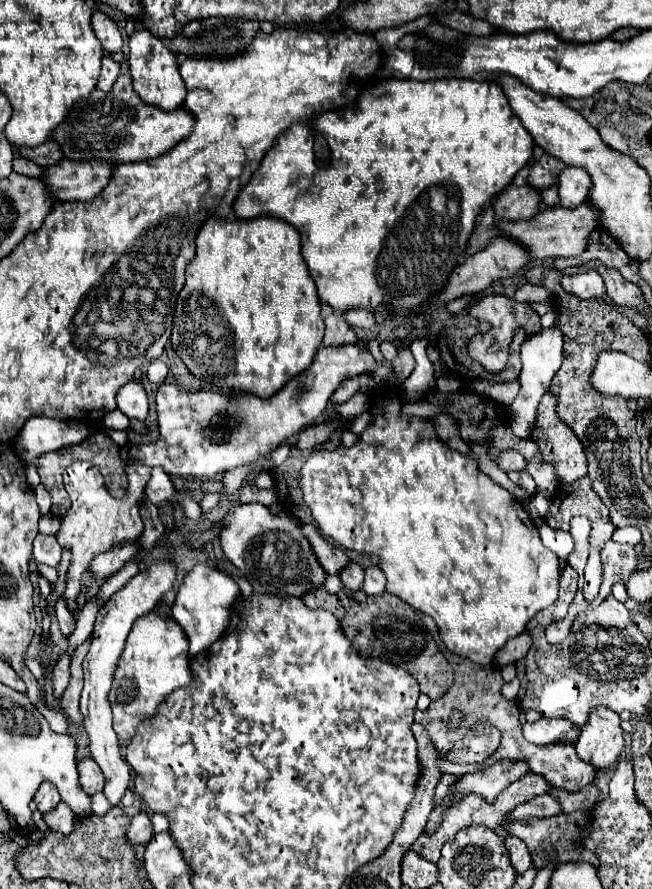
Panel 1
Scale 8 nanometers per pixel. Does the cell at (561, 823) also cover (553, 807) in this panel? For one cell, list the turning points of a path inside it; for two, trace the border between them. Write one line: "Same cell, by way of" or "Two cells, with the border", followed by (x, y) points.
Two cells, with the border (508, 822), (521, 820), (527, 817), (545, 818), (555, 816), (556, 814), (559, 814), (561, 811)

